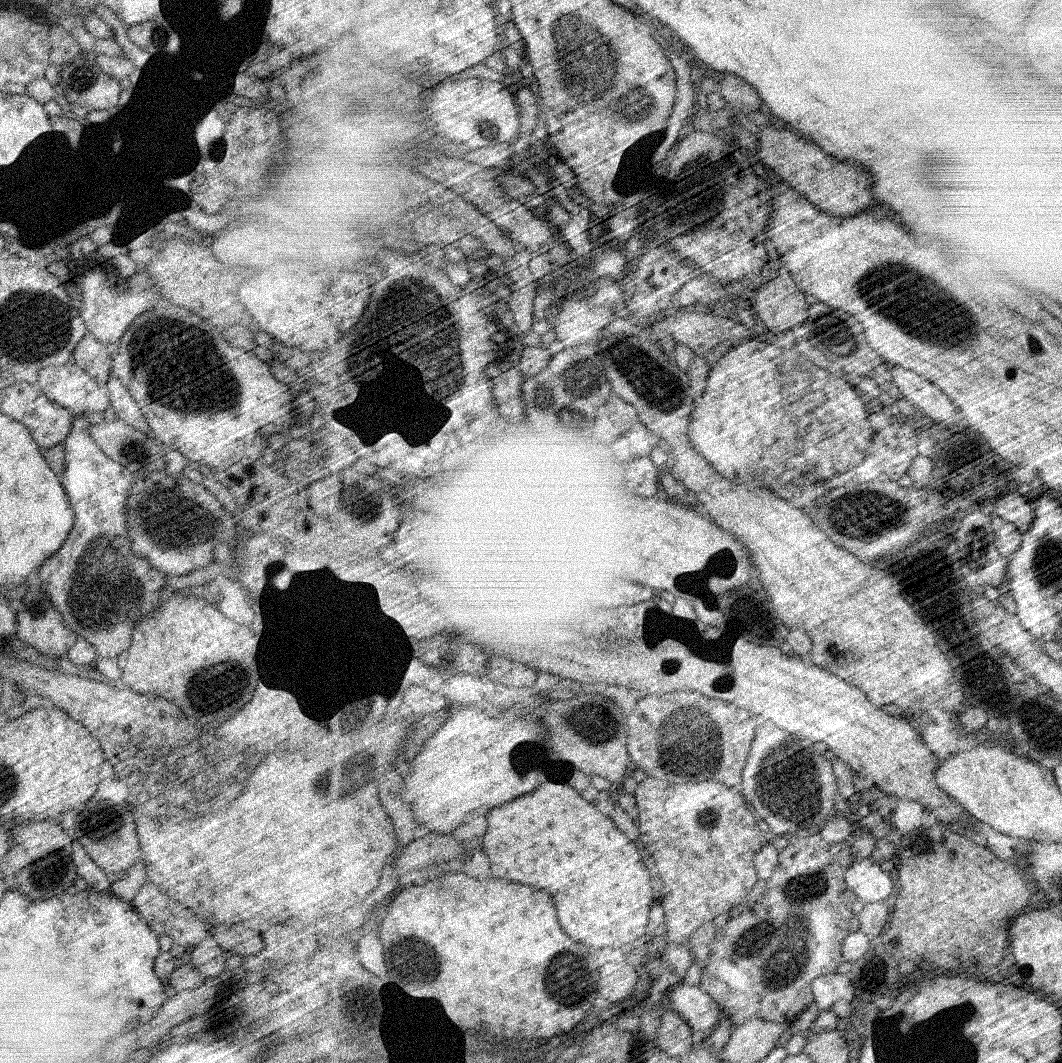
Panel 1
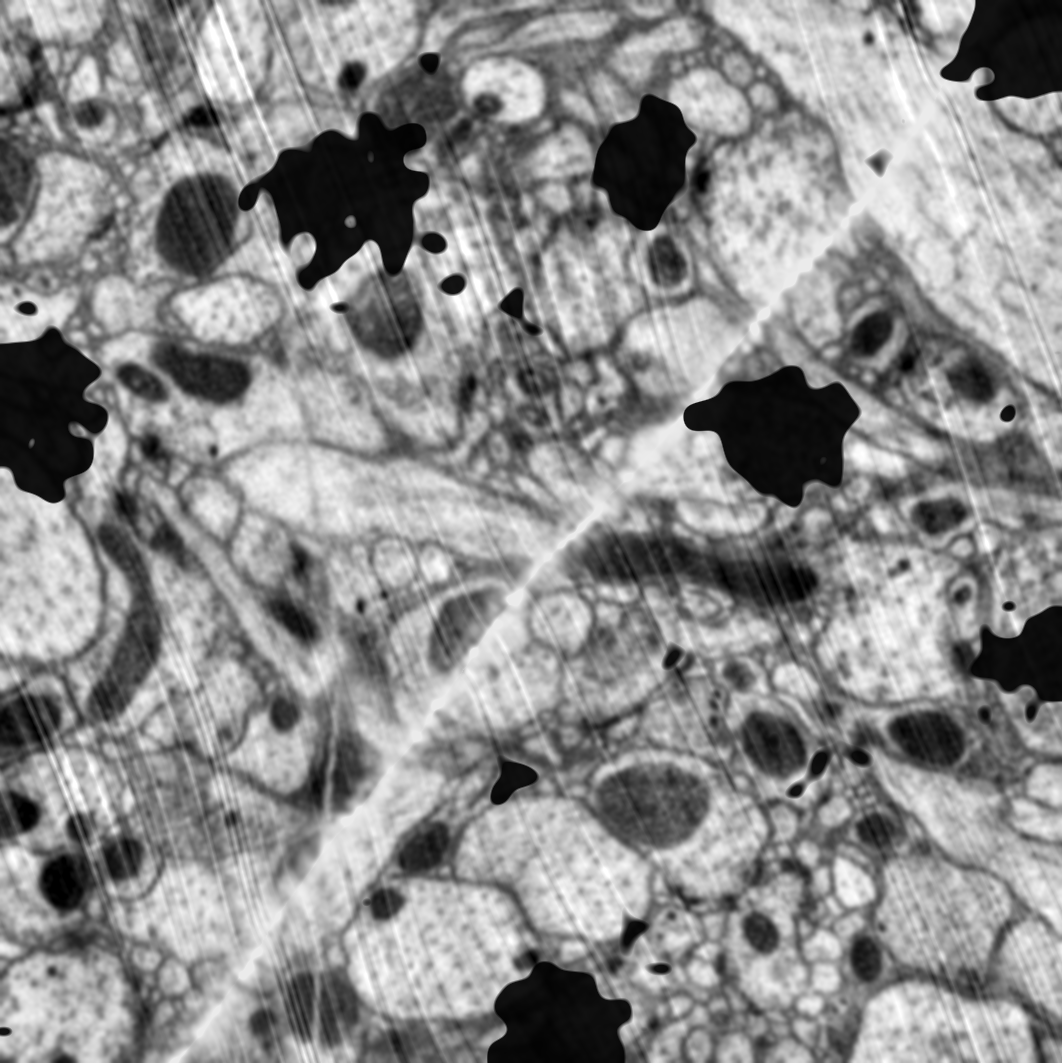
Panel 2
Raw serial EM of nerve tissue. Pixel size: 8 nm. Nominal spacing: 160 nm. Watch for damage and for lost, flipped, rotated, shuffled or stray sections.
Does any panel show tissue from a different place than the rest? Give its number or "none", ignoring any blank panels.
none

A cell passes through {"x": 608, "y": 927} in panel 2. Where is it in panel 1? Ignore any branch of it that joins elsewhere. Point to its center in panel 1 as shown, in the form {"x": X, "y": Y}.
{"x": 556, "y": 840}

